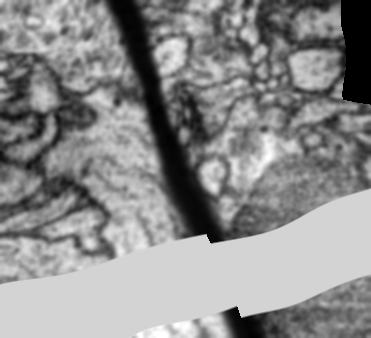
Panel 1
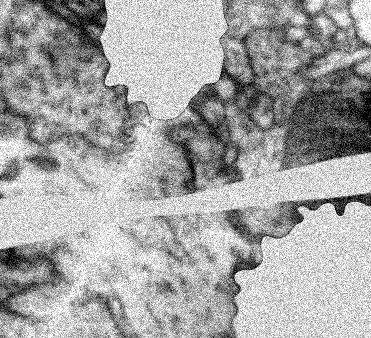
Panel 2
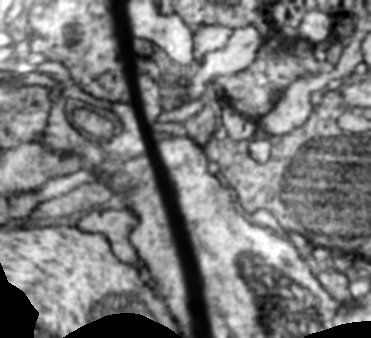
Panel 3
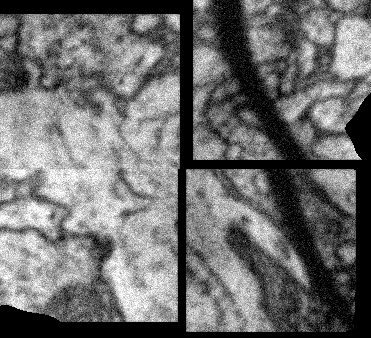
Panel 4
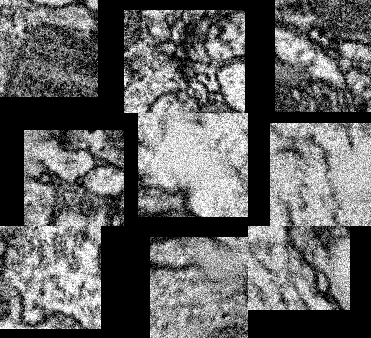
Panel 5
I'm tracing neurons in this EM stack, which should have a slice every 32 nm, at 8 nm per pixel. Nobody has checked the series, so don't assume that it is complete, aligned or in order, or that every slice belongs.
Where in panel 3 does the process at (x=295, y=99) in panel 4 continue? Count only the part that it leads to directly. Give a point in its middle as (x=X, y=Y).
(x=367, y=93)

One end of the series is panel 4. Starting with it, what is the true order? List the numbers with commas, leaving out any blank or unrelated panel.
4, 5, 2, 1, 3

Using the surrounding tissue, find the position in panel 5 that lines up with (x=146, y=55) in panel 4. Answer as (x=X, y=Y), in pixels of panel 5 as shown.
(x=43, y=193)

